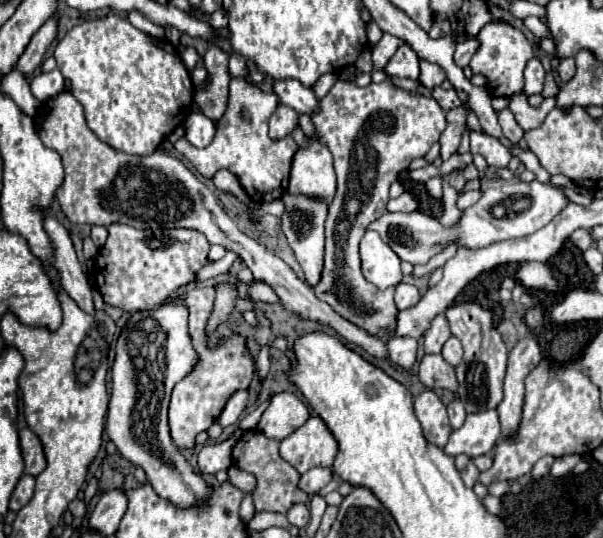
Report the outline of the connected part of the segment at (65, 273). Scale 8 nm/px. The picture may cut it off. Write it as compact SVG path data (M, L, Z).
M51 214L45 216L45 230L51 236L51 242L55 246L53 262L59 270L61 288L79 304L81 310L93 312L95 308L93 308L93 300L91 300L91 286L77 260L77 254L75 254L75 248L71 244L67 230Z

